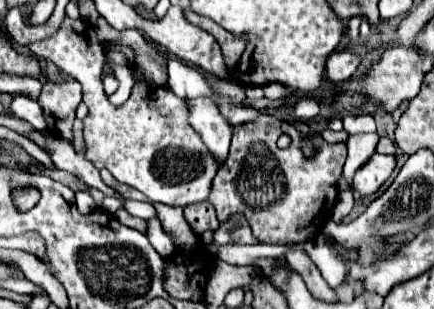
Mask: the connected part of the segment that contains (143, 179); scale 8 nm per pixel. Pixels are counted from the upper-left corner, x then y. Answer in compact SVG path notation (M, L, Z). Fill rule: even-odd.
M64 16L52 36L28 44L28 48L34 58L54 62L64 74L82 84L84 104L88 106L88 116L84 118L86 158L98 170L110 170L118 182L140 190L152 202L188 206L210 196L210 186L220 162L206 150L202 138L188 124L186 102L164 86L136 82L130 98L122 106L110 104L102 88L104 44L96 38L90 22ZM88 120L92 122L88 124Z

